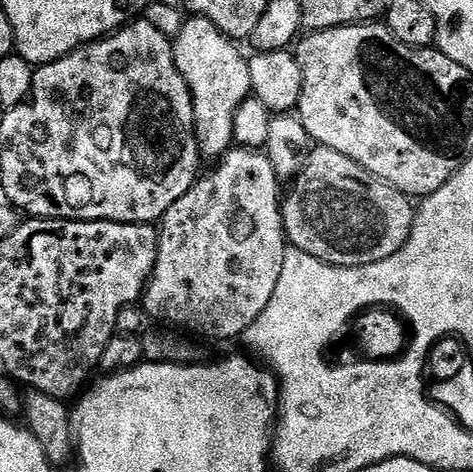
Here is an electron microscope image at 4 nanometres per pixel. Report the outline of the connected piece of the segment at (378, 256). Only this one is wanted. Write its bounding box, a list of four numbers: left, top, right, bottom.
[281,147,416,268]

